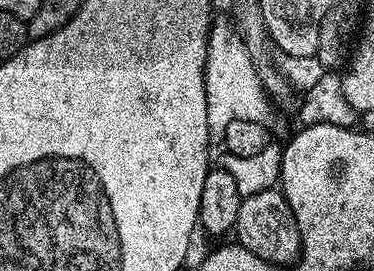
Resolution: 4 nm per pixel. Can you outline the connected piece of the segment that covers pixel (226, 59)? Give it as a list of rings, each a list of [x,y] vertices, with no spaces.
[[[216,17],[212,21],[210,43],[207,46],[206,107],[212,143],[222,141],[225,129],[229,128],[234,120],[261,123],[271,127],[274,133],[285,131],[287,126],[284,120],[273,112],[272,99],[265,90],[258,65],[254,64],[254,55],[248,51],[246,39],[239,33],[232,19],[227,18]]]

